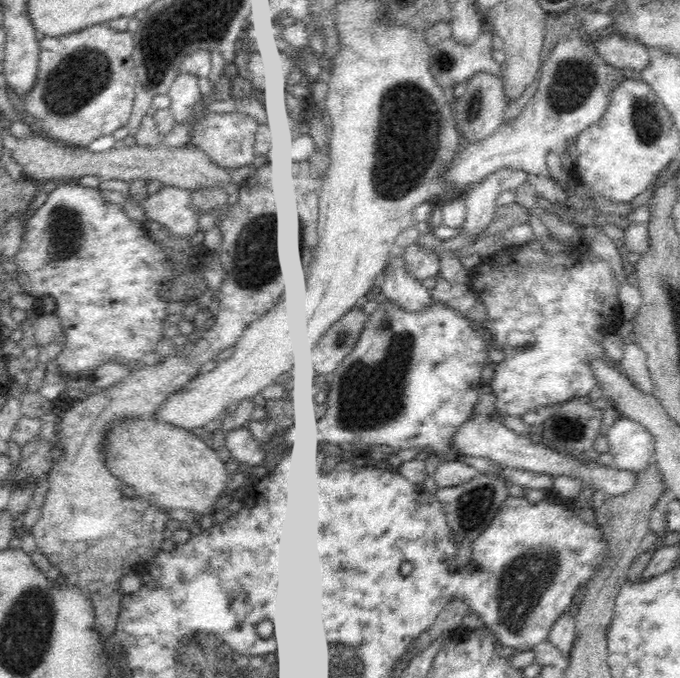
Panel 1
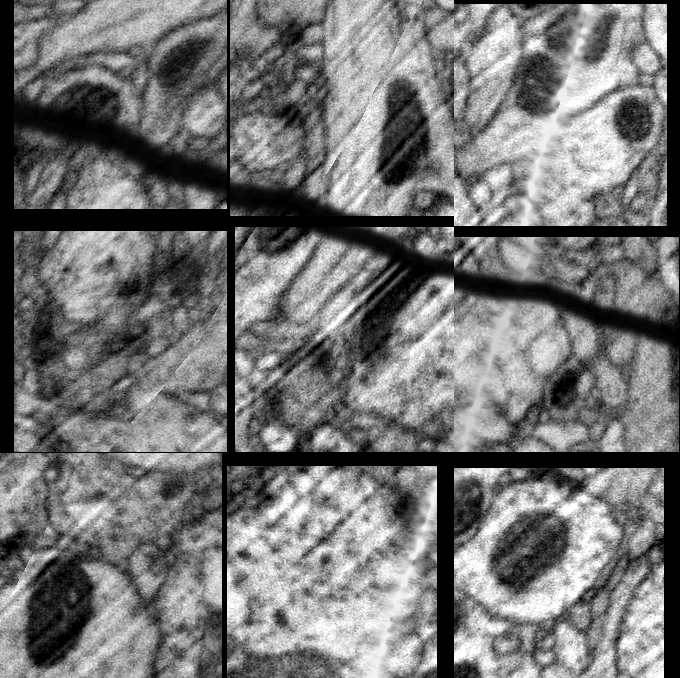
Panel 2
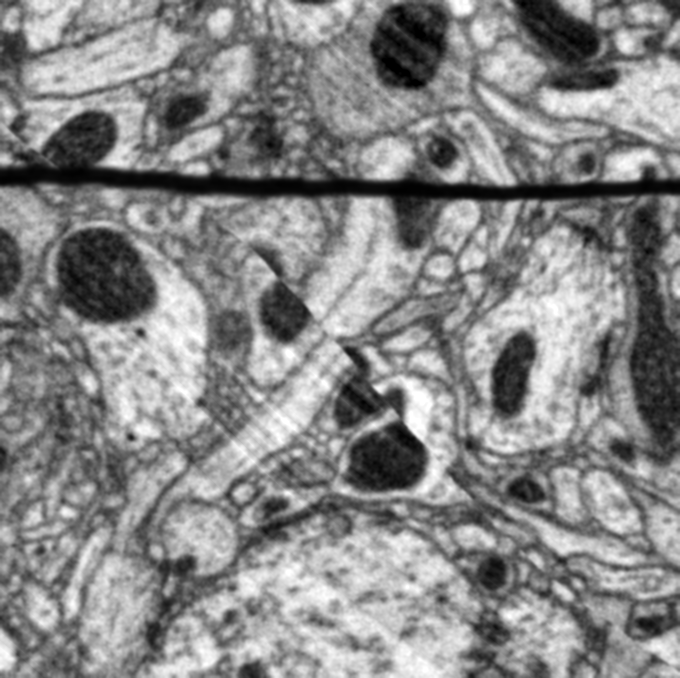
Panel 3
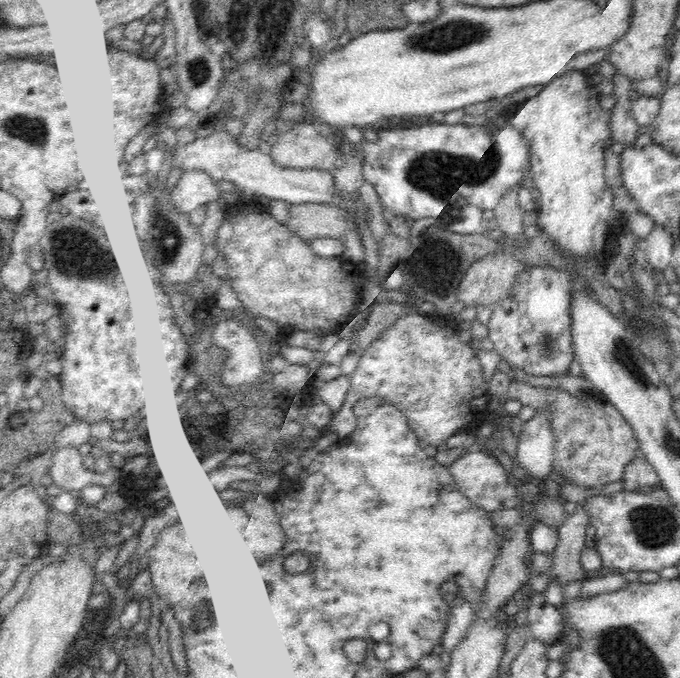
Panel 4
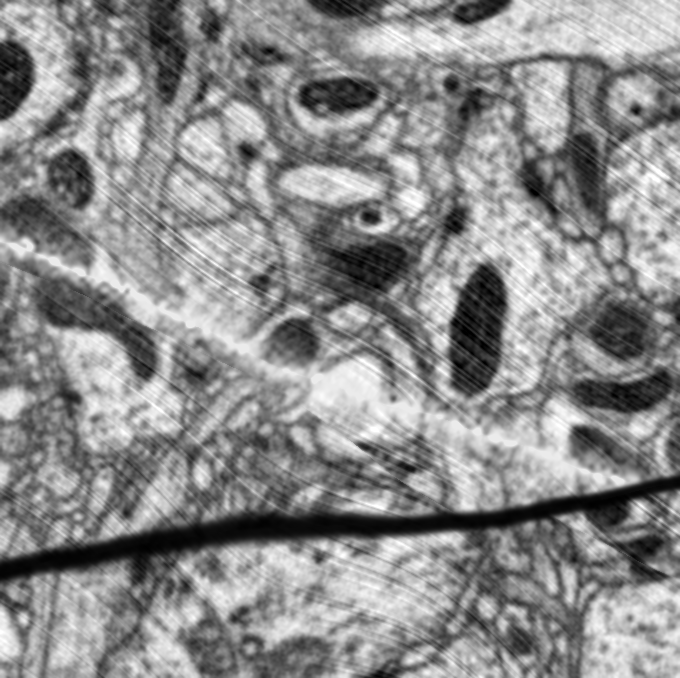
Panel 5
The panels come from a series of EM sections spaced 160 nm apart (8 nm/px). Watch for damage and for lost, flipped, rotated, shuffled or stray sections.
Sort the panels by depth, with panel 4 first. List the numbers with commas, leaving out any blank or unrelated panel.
4, 5, 3, 1, 2

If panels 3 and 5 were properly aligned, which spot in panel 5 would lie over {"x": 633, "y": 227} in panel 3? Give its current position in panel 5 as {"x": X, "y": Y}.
{"x": 577, "y": 198}

